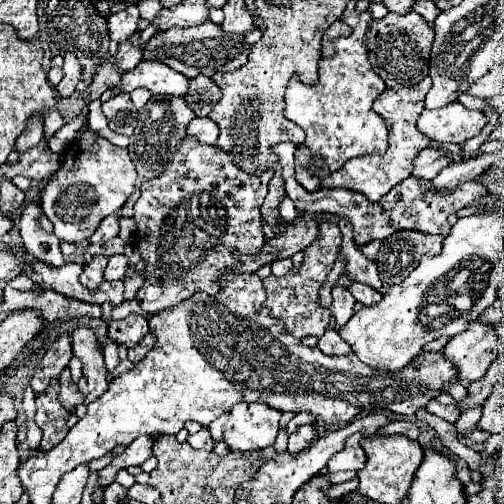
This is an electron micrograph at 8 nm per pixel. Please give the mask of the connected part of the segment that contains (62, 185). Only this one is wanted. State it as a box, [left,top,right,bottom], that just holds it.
[41,129,137,243]

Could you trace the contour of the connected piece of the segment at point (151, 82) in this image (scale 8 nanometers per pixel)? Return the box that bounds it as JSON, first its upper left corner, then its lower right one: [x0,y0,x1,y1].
[100,61,189,101]

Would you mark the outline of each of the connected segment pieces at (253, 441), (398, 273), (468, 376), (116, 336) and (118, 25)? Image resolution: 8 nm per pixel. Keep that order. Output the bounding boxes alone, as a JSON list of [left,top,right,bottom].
[[223,403,281,451],[377,229,445,285],[443,321,497,381],[107,315,149,349],[107,5,139,43]]

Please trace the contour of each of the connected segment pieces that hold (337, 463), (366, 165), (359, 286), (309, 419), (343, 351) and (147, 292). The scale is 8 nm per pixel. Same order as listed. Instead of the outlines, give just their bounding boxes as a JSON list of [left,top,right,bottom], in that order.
[[327,433,365,473],[321,77,431,203],[349,283,381,307],[286,412,315,434],[317,329,351,355],[133,137,273,313]]

